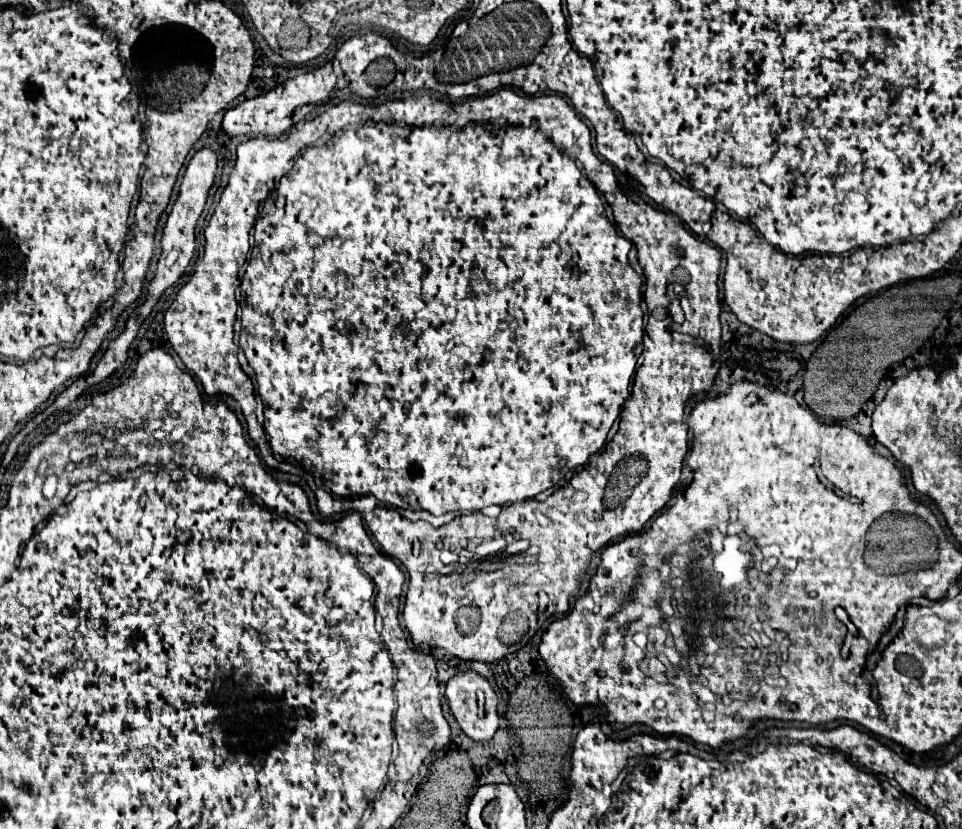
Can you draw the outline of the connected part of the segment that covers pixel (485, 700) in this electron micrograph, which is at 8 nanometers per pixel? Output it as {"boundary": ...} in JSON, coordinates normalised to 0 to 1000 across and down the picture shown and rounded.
{"boundary":[[[485,807],[485,809],[477,809],[473,812],[467,821],[465,821],[465,834],[463,834],[467,855],[471,860],[471,865],[475,867],[477,877],[481,879],[481,884],[485,889],[490,889],[492,894],[508,894],[517,877],[519,877],[519,862],[517,862],[517,838],[510,829],[510,824],[506,821],[506,817]]]}

